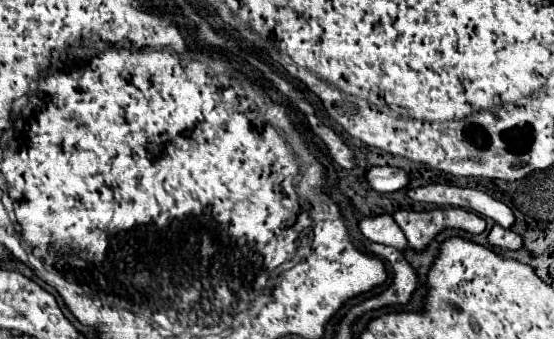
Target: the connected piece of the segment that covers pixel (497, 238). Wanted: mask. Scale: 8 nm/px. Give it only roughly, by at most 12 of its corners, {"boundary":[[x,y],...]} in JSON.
{"boundary":[[495,225],[487,241],[499,249],[521,249],[517,233]]}

